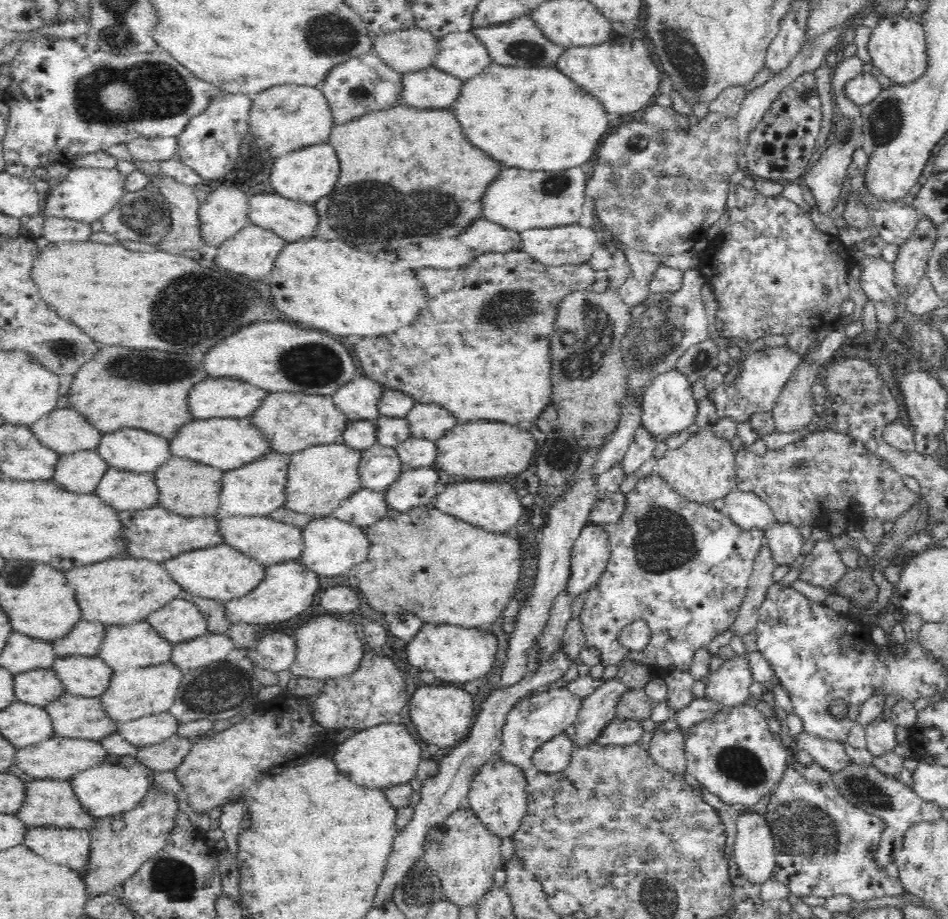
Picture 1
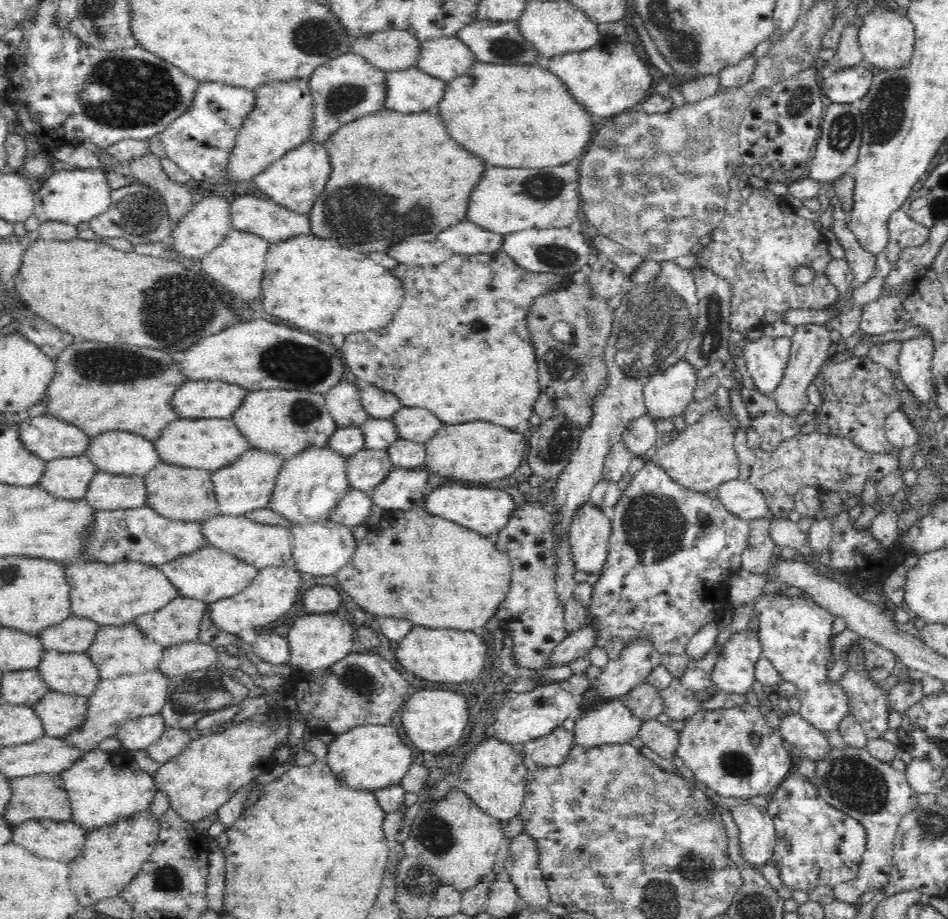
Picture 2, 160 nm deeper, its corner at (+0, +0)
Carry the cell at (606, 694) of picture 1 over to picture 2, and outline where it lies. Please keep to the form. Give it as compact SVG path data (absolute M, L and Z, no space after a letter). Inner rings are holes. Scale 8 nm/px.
M633 643L624 646L622 655L614 660L610 659L606 666L602 669L600 676L590 685L580 700L579 710L586 715L591 714L600 704L604 702L614 702L620 700L633 689L638 686L640 681L648 678L648 675L660 666L661 656L656 653L656 649L650 643Z

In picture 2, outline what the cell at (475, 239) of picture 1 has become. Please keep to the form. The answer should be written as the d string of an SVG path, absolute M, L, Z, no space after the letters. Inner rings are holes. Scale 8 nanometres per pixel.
M462 221L437 236L454 254L492 254L502 251L504 235L481 228L472 221Z

